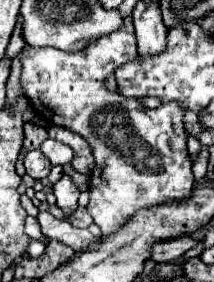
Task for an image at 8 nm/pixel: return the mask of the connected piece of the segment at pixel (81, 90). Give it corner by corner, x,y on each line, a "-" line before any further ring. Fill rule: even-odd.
131,20
123,30
103,36
79,52
27,48
23,54
21,86
35,112
49,124
77,132
93,150
95,168
87,212
105,236
123,228
139,210
187,200
195,184
183,126
185,108
179,102
169,102
149,110
139,98
125,98
105,86
117,66
135,58
137,44

